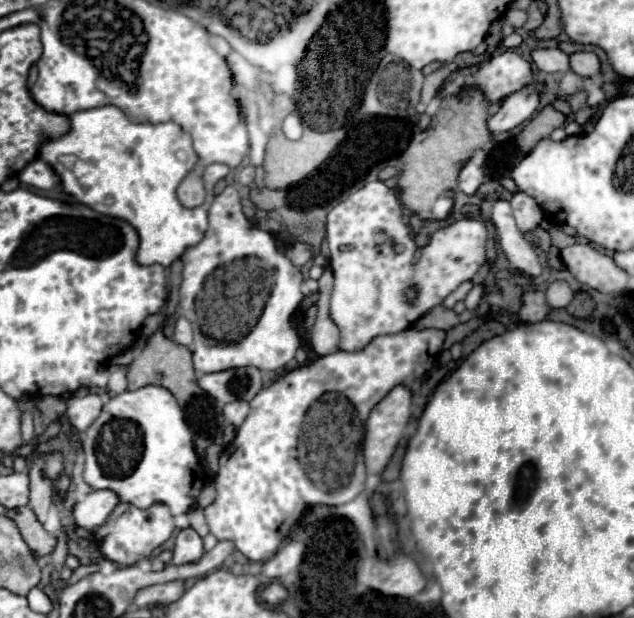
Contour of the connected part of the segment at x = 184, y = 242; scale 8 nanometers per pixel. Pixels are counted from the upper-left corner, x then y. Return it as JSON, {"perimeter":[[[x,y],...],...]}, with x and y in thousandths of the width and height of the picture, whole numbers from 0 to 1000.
{"perimeter":[[[161,172],[148,178],[117,181],[107,188],[110,210],[95,223],[76,223],[66,230],[60,243],[60,256],[69,259],[95,288],[95,301],[104,314],[110,314],[120,327],[177,353],[199,356],[208,362],[221,382],[221,398],[215,408],[215,424],[224,430],[256,427],[268,430],[300,395],[312,395],[328,369],[328,337],[338,324],[338,301],[344,291],[356,288],[363,272],[353,265],[334,265],[322,275],[322,301],[325,301],[325,327],[312,337],[290,337],[278,320],[278,304],[284,291],[303,275],[312,262],[312,252],[300,233],[300,220],[274,197],[256,201],[215,201],[205,197],[189,175]]]}

